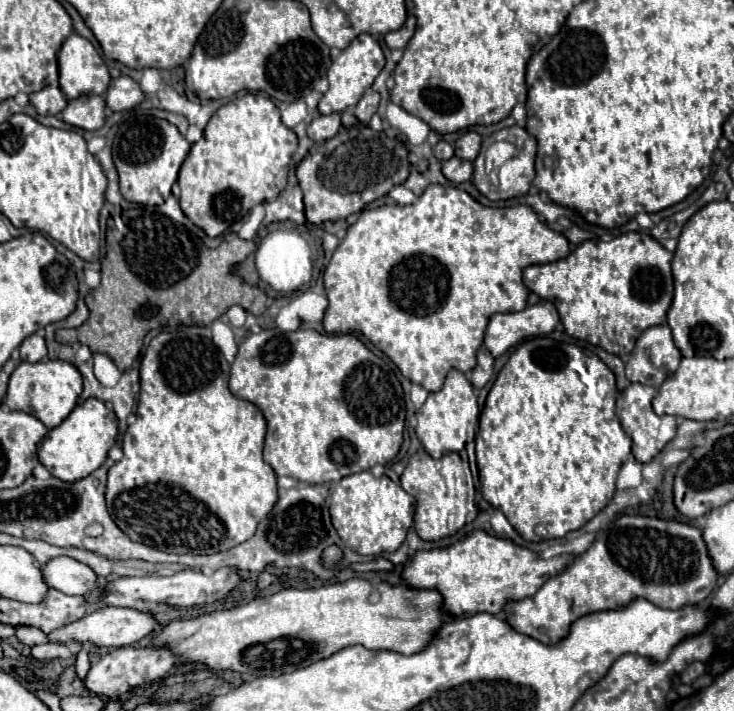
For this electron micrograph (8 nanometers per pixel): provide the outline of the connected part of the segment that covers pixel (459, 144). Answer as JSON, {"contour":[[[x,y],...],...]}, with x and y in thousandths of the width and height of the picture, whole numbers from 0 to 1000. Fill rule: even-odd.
{"contour":[[[638,184],[621,198],[621,218],[627,224],[646,226],[649,218],[654,215],[654,204],[657,204],[657,193],[649,184]]]}

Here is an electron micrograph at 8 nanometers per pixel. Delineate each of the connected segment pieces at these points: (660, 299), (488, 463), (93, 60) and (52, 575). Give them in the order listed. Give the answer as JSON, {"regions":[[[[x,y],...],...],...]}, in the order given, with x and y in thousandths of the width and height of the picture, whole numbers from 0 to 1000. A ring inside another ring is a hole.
{"regions":[[[[858,325],[834,339],[801,336],[771,364],[714,378],[714,401],[752,423],[777,474],[815,485],[837,499],[856,499],[877,463],[899,457],[918,418],[916,356],[888,331]]],[[[728,474],[714,480],[711,485],[706,485],[700,491],[700,496],[695,499],[695,505],[689,508],[689,513],[684,516],[684,522],[678,525],[673,544],[668,547],[659,575],[655,577],[653,588],[653,603],[647,617],[649,650],[653,662],[654,682],[657,682],[657,699],[673,713],[681,716],[689,730],[698,736],[698,741],[717,758],[725,764],[736,764],[736,761],[749,761],[749,758],[763,758],[777,747],[790,744],[796,736],[801,736],[815,719],[820,719],[828,705],[834,702],[837,691],[839,691],[839,668],[847,657],[847,651],[858,643],[858,615],[847,606],[842,592],[837,589],[837,567],[839,567],[839,536],[837,536],[837,525],[831,522],[831,516],[826,516],[817,502],[796,488],[779,485],[779,482],[760,482],[749,474]]],[[[98,46],[82,75],[79,75],[79,97],[82,97],[82,125],[93,139],[109,134],[142,134],[153,108],[147,103],[144,89],[128,69],[128,63]]],[[[95,783],[71,786],[57,797],[57,806],[71,828],[79,828],[90,837],[120,840],[120,834],[131,828],[131,806],[120,795],[112,795]]]]}

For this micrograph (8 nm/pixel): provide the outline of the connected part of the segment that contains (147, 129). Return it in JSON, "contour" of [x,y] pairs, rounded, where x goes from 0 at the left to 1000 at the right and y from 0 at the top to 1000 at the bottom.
{"contour":[[[202,162],[183,173],[166,173],[153,204],[155,229],[163,246],[166,277],[191,288],[223,286],[232,277],[232,263],[240,257],[243,241],[256,212],[259,201],[226,167],[213,167]]]}

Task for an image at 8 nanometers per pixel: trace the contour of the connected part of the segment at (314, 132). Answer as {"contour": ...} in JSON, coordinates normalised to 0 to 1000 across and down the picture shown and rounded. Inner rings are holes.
{"contour":[[[460,159],[431,162],[425,167],[425,173],[420,176],[420,193],[425,198],[431,198],[431,201],[441,201],[450,193],[455,193],[463,179],[466,179],[466,173],[463,173],[463,162]]]}

